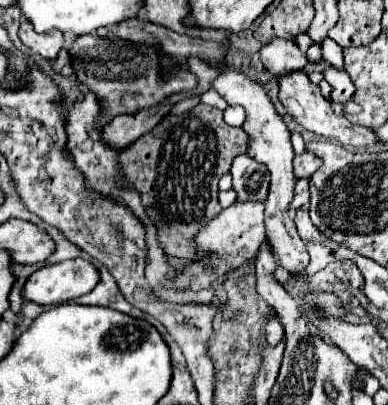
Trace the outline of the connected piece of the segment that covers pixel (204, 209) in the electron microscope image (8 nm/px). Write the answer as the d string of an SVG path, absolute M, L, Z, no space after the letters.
M198 104L196 108L184 112L184 114L168 114L160 124L152 130L140 136L134 144L130 144L118 158L118 164L122 166L126 180L140 190L142 204L146 206L148 216L156 222L160 230L160 242L168 256L184 258L184 260L196 260L196 234L206 226L212 218L216 218L222 212L222 206L218 202L218 180L222 174L230 172L232 160L238 154L244 154L248 144L248 134L242 128L228 126L222 118L222 110Z

